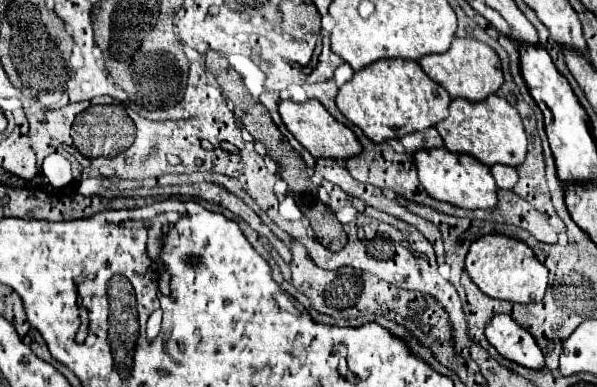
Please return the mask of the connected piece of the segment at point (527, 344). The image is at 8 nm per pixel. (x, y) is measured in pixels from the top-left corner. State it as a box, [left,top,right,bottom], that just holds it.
[485,315,545,369]

